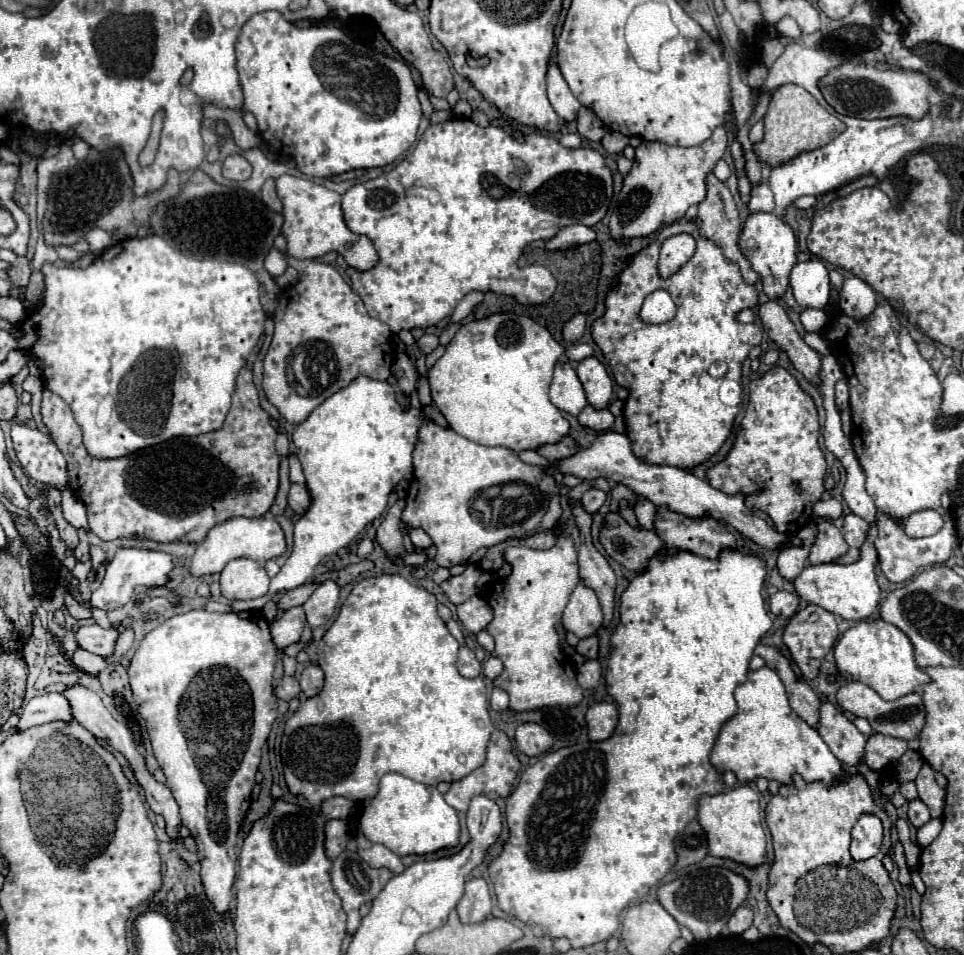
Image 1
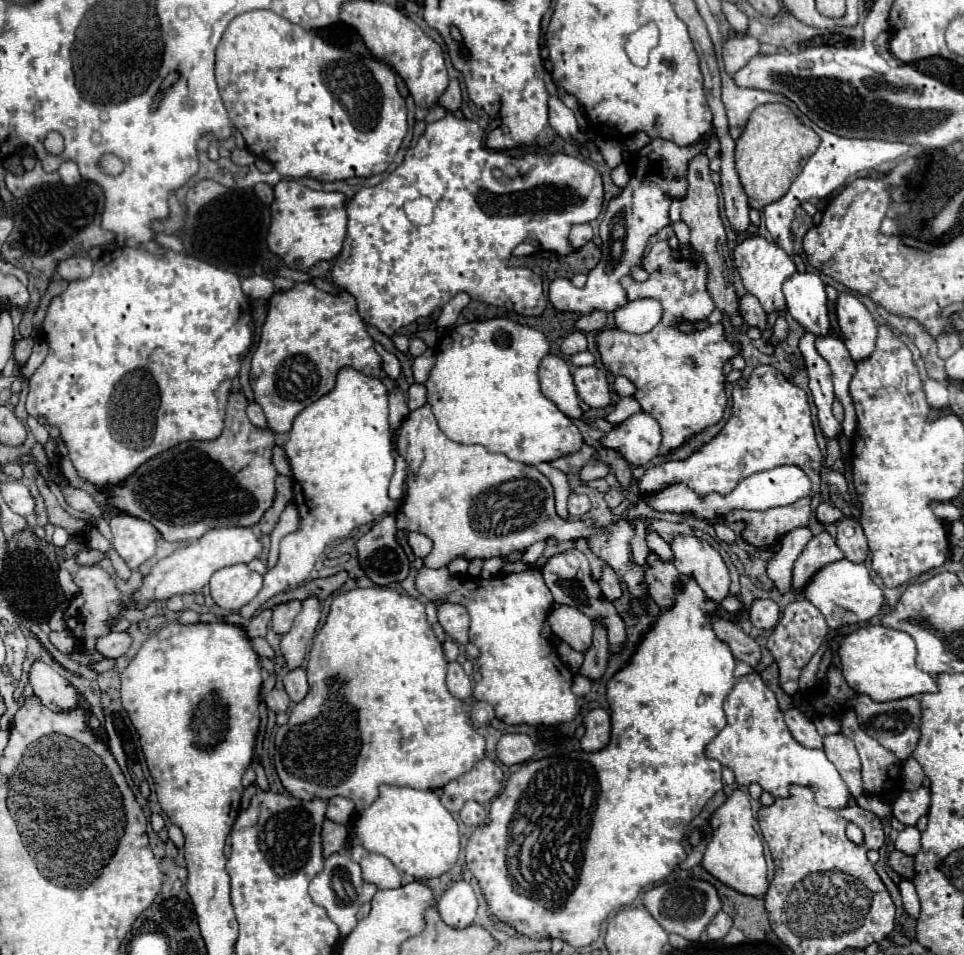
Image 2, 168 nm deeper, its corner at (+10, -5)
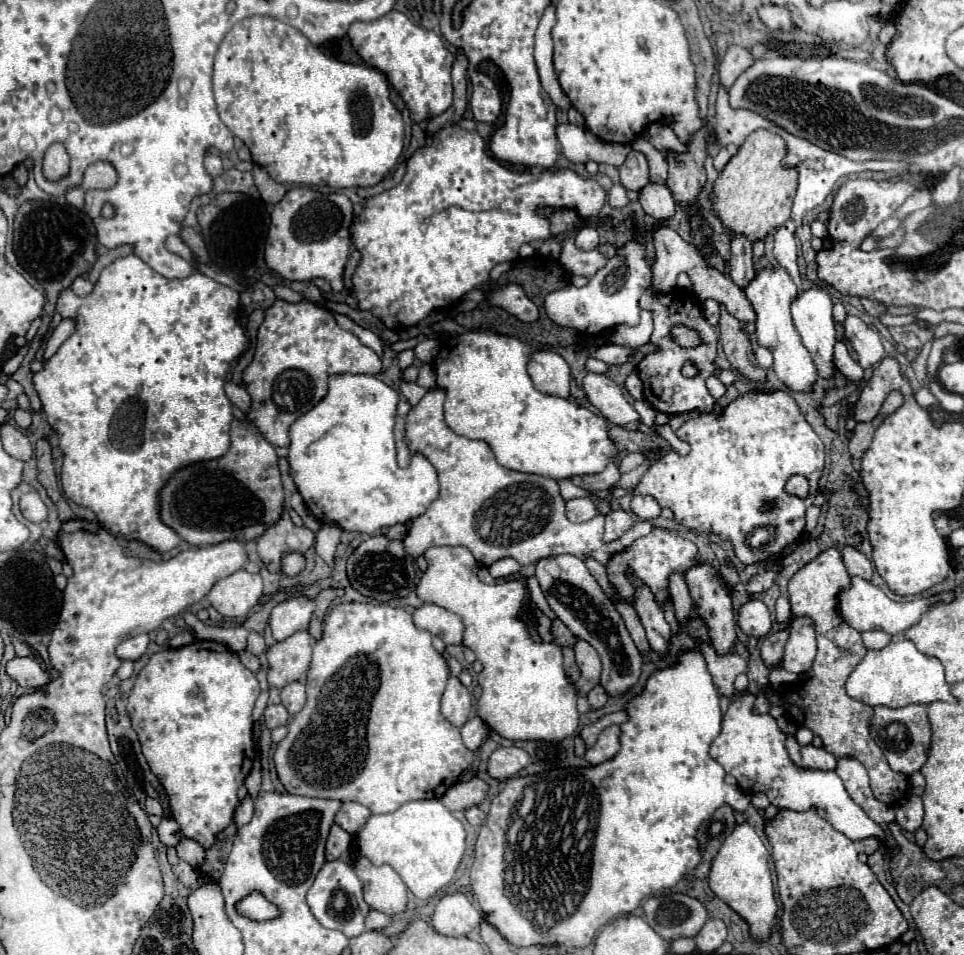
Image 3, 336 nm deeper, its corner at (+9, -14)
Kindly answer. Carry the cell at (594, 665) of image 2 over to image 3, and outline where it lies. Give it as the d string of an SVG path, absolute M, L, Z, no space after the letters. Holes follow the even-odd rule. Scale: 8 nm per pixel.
M597 686L597 688L593 688L591 692L589 692L589 704L591 704L591 708L603 708L605 706L605 702L607 702L607 694L603 692L603 688L601 686Z

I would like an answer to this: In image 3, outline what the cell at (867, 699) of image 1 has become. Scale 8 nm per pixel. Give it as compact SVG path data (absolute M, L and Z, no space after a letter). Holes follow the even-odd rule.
M909 704L905 708L887 708L875 706L875 716L871 722L871 736L883 750L889 766L895 772L911 776L913 772L921 770L929 756L931 746L931 724L927 718L927 708L923 704Z

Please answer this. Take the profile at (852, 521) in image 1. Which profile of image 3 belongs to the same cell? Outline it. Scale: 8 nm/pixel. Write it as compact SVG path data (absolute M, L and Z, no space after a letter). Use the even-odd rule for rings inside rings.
M847 546L847 548L843 548L841 554L843 554L843 562L845 562L845 568L847 568L849 576L859 576L863 580L871 580L873 566L863 552L859 552L857 548Z

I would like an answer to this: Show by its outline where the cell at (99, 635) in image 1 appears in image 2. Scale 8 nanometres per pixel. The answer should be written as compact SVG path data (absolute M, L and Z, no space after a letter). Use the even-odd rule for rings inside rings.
M108 633L104 637L96 639L96 651L106 657L106 659L118 659L120 655L126 653L126 649L130 647L130 635L128 633Z

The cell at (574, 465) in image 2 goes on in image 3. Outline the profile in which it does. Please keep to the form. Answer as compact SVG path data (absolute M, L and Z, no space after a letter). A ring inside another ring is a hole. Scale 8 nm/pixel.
M611 462L607 468L605 468L605 472L601 472L601 474L595 474L595 476L585 476L585 478L581 478L581 476L575 476L575 478L571 478L577 486L581 486L581 488L585 488L585 490L611 490L615 484L617 484L617 480L621 478L621 472L619 472L619 468L617 468L617 464L615 462Z

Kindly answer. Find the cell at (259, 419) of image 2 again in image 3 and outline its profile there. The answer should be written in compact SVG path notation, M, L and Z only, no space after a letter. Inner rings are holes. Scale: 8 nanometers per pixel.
M227 382L227 384L225 384L225 394L227 394L227 398L229 398L237 408L241 408L245 414L249 412L251 398L249 398L249 394L245 392L243 386L233 384L233 382Z

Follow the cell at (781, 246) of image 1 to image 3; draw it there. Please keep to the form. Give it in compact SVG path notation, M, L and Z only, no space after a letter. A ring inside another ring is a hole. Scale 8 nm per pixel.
M779 266L763 268L761 272L755 274L753 282L745 288L745 294L757 314L757 320L755 320L757 342L759 342L759 346L765 346L771 350L773 372L777 374L777 378L793 392L805 392L805 394L813 392L813 384L817 382L817 370L815 370L815 364L813 364L809 352L801 344L801 338L791 320L789 308L795 302L797 286L789 278L789 274Z

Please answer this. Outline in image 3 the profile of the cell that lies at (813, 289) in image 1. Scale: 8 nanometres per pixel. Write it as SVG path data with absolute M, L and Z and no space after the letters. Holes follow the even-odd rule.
M822 288L805 290L803 294L799 294L799 298L791 306L795 328L801 336L803 346L809 350L821 378L833 378L837 372L835 362L833 362L833 346L837 340L835 340L835 322L831 318L831 308L833 308L833 302L829 294Z

